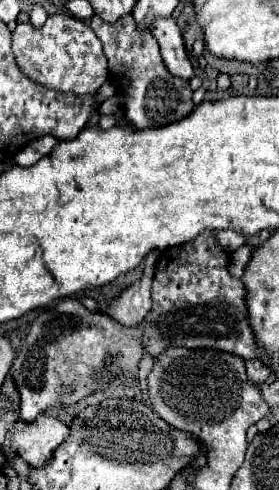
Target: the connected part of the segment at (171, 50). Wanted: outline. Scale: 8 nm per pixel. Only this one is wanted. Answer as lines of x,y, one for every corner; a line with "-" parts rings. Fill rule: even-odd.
156,19
152,23
152,33
160,45
160,55
164,59
170,75
190,81
194,77
194,67
186,55
182,33
174,19

